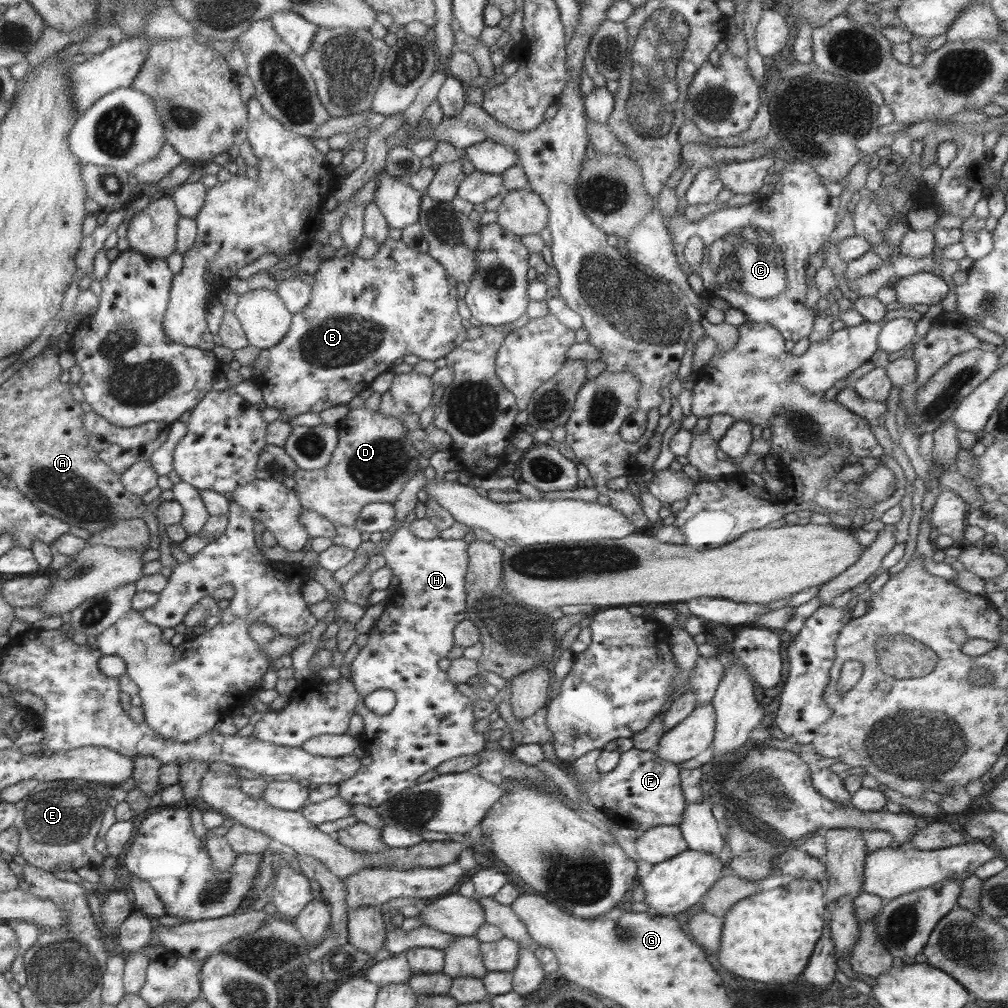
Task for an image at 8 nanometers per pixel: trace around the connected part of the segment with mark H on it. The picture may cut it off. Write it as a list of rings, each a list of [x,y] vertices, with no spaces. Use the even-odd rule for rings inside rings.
[[[407,526],[397,528],[389,537],[389,542],[379,554],[383,555],[385,564],[391,568],[393,575],[397,576],[397,588],[405,604],[388,604],[382,610],[367,632],[367,644],[358,650],[351,661],[350,670],[344,671],[359,696],[365,696],[377,689],[385,689],[395,695],[395,704],[387,714],[373,714],[363,705],[361,699],[357,701],[356,713],[362,717],[363,722],[363,738],[359,738],[359,742],[365,751],[369,752],[368,756],[373,762],[357,770],[352,778],[338,786],[338,795],[345,803],[373,808],[393,798],[399,791],[414,785],[419,776],[435,769],[441,762],[483,751],[485,738],[483,734],[476,733],[473,727],[473,703],[469,697],[459,693],[455,685],[447,680],[446,672],[437,667],[437,662],[447,656],[454,644],[455,625],[467,616],[464,576],[467,572],[468,544],[461,539],[443,540],[439,537],[421,540],[413,536]],[[391,608],[397,608],[397,616],[393,616]]]

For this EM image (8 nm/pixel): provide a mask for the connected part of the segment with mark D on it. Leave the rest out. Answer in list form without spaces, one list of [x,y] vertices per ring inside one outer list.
[[[366,407],[349,410],[348,414],[337,423],[338,439],[335,449],[331,453],[330,462],[317,470],[303,470],[297,468],[292,479],[295,481],[295,488],[291,488],[302,508],[313,510],[321,514],[335,527],[336,536],[331,539],[332,545],[343,546],[348,550],[355,551],[362,543],[360,532],[355,528],[357,513],[363,505],[370,502],[395,502],[405,481],[419,471],[418,465],[419,450],[408,440],[407,426],[397,419],[395,411],[388,416],[379,414],[378,411],[366,410]]]

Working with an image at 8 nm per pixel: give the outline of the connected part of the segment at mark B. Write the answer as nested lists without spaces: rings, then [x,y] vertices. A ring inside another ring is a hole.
[[[385,239],[377,249],[377,253],[367,260],[358,258],[354,253],[347,253],[343,258],[325,259],[313,274],[315,282],[311,285],[311,299],[300,312],[291,316],[290,326],[286,336],[275,346],[269,349],[261,349],[257,357],[247,365],[261,390],[262,401],[266,408],[274,408],[281,411],[280,420],[289,422],[303,413],[319,413],[327,406],[347,405],[362,389],[370,386],[373,379],[382,372],[391,370],[392,362],[405,354],[414,354],[420,359],[434,361],[443,358],[447,352],[454,350],[465,339],[465,328],[461,326],[462,318],[458,314],[456,296],[456,281],[436,262],[429,254],[419,254],[407,247],[401,240]]]

